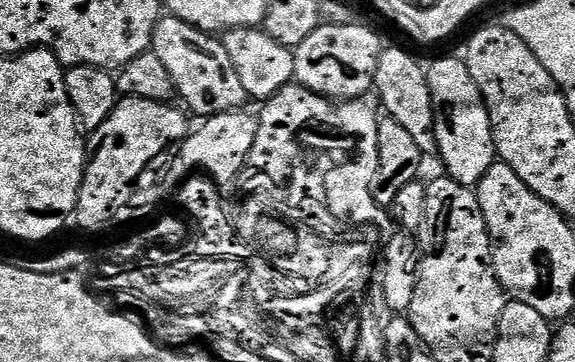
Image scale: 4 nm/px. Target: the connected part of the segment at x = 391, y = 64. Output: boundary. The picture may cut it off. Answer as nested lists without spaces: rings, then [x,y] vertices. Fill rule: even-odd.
[[[385,48],[378,61],[374,93],[380,96],[379,104],[384,104],[383,112],[394,118],[402,128],[418,143],[418,151],[426,155],[437,152],[436,112],[430,95],[430,83],[425,66],[419,65],[404,49]]]

